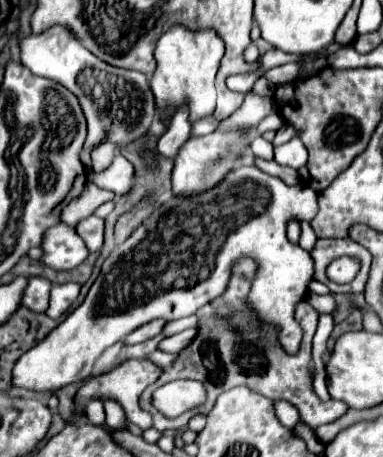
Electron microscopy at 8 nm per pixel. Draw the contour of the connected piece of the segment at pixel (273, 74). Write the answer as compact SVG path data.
M288 63L276 68L270 69L266 74L265 78L268 79L273 84L281 84L287 82L295 81L301 68L300 63Z

